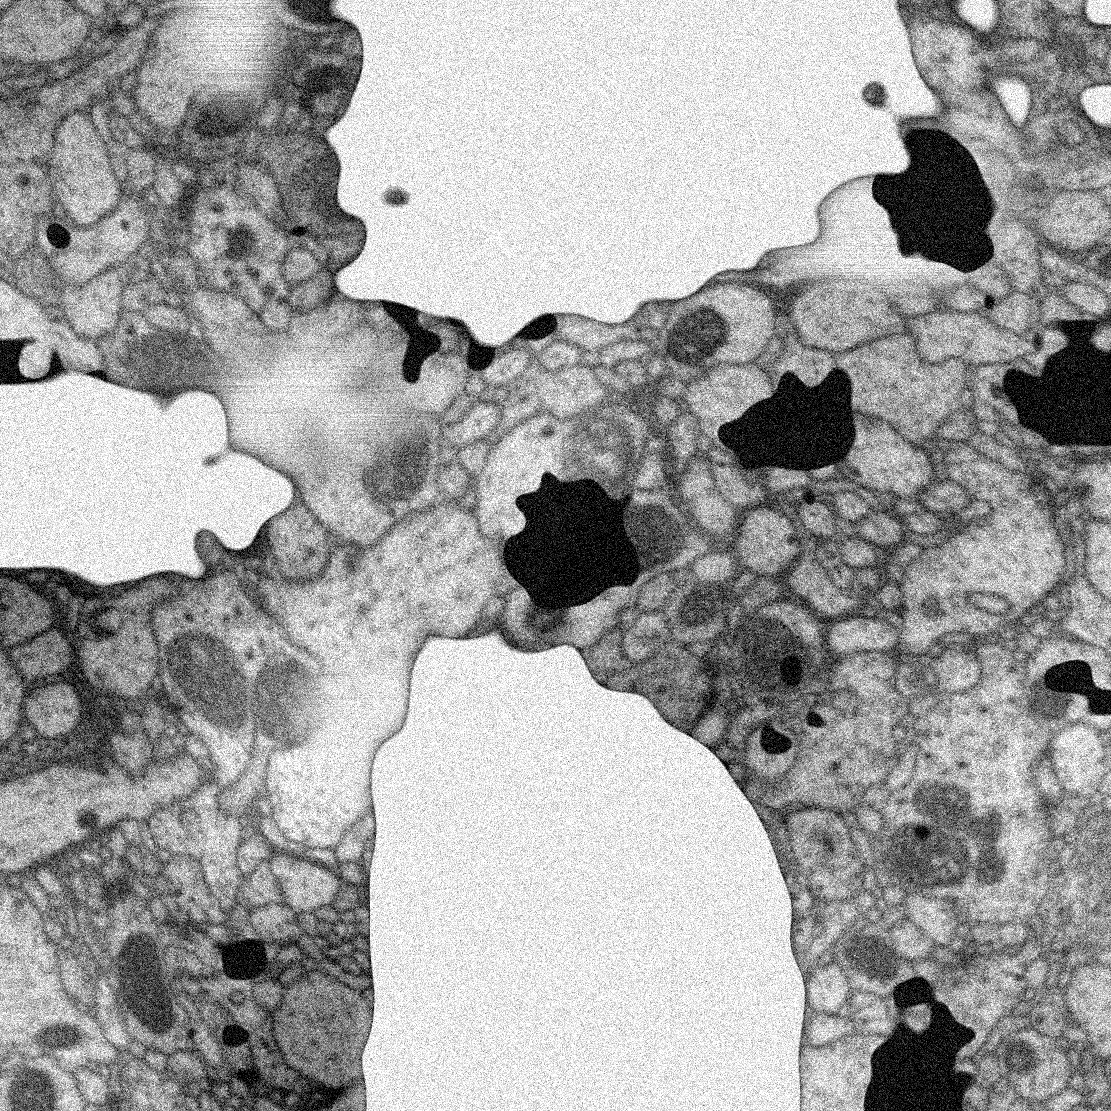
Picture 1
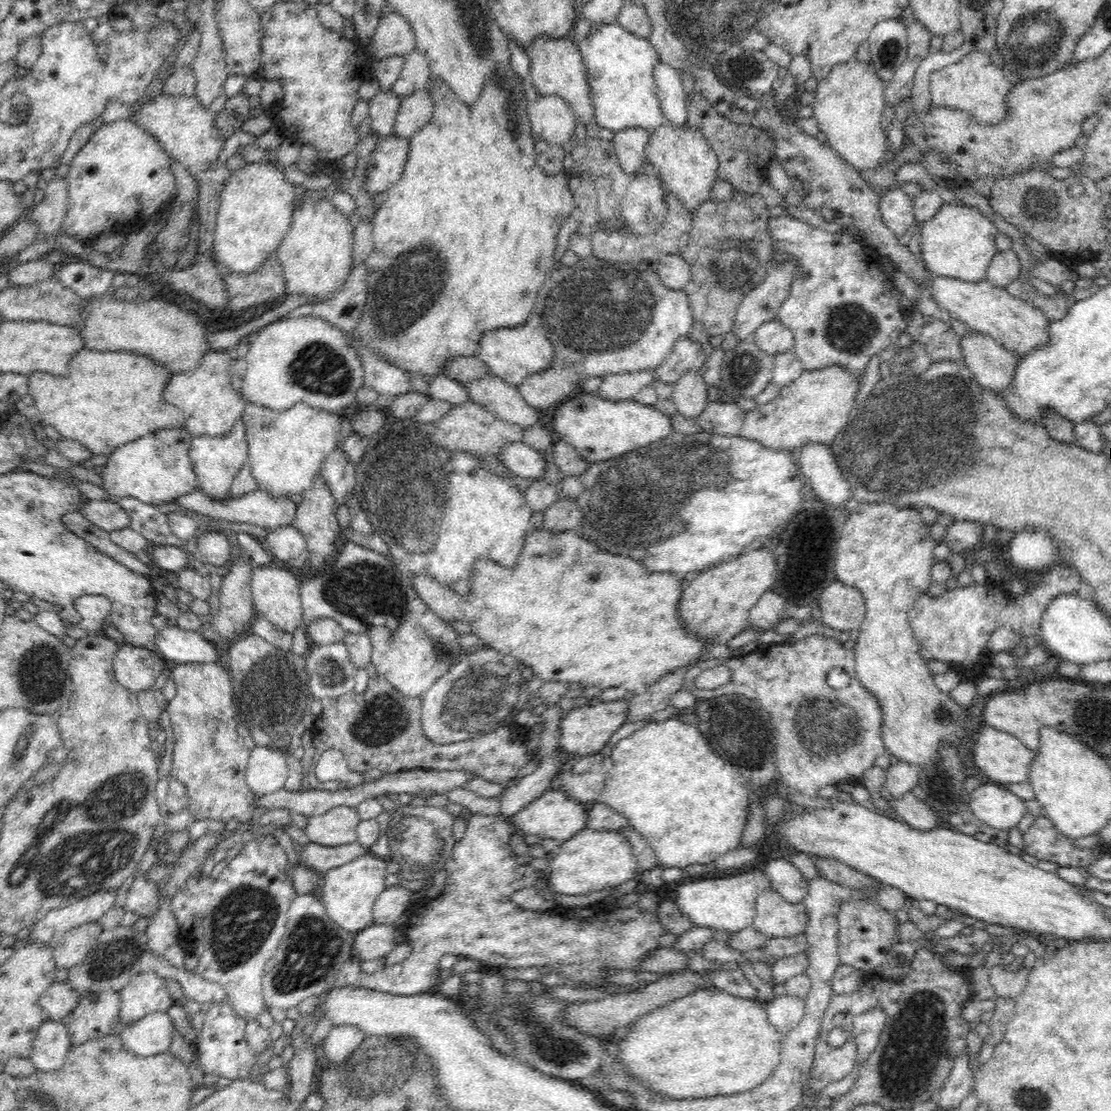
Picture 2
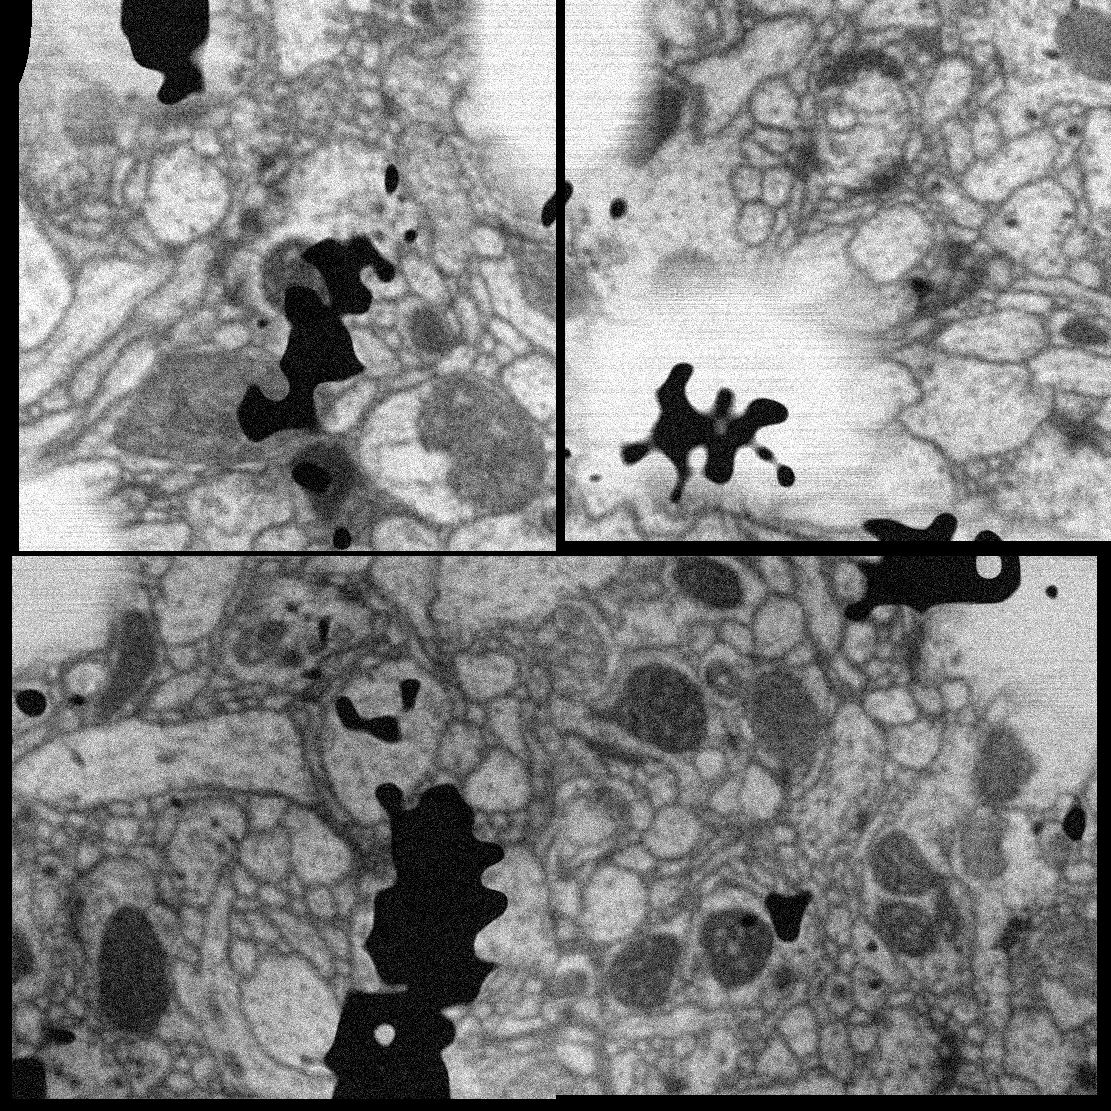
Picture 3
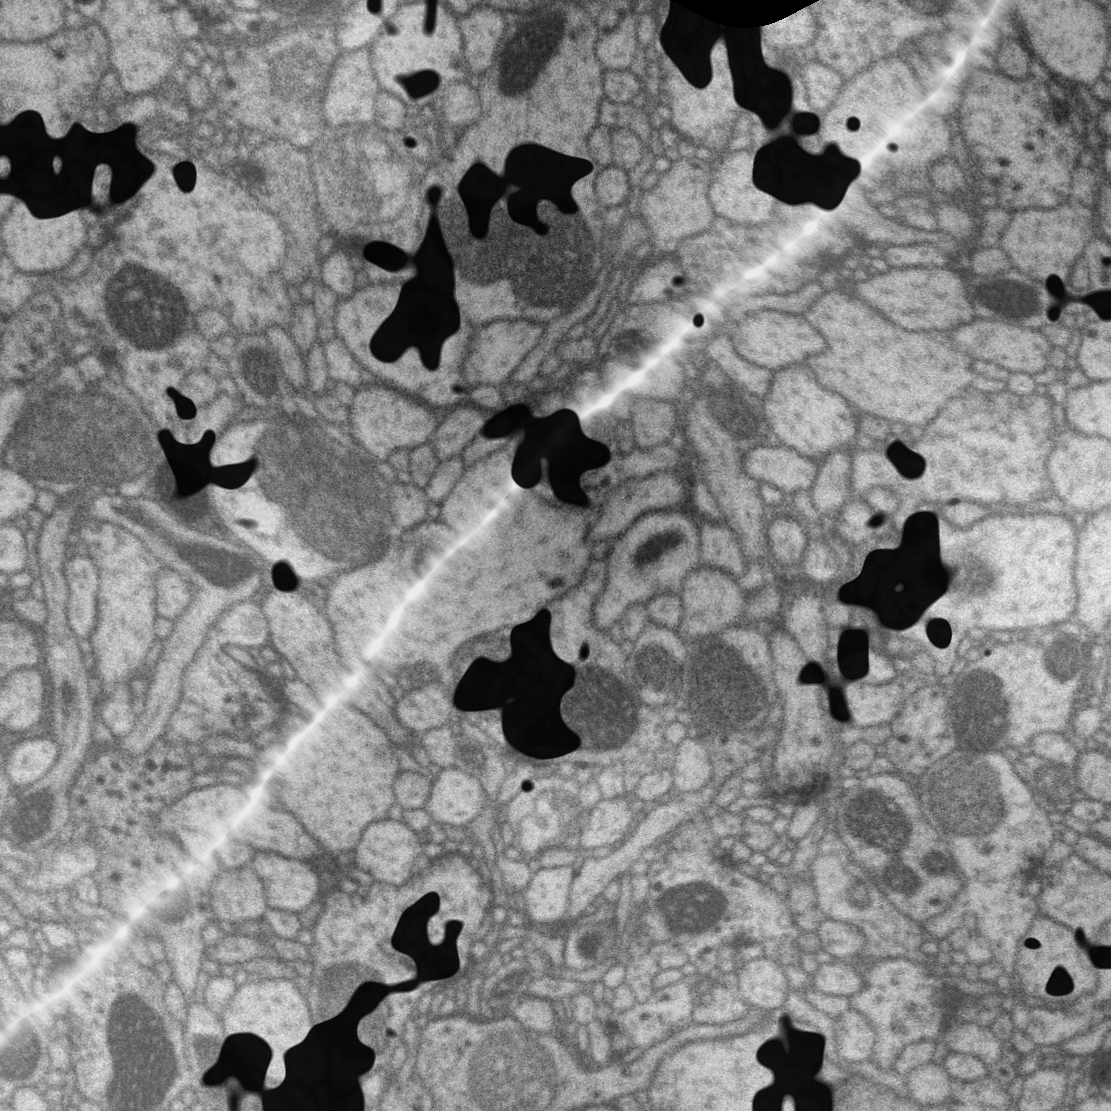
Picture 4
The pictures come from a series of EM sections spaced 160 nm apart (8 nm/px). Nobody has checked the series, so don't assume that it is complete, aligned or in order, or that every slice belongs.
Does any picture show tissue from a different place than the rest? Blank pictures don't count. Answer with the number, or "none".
none

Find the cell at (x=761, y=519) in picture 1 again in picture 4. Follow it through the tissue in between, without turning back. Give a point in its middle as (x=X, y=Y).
(x=707, y=602)

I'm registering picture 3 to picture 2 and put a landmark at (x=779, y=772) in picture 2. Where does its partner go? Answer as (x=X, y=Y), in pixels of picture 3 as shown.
(x=292, y=704)

